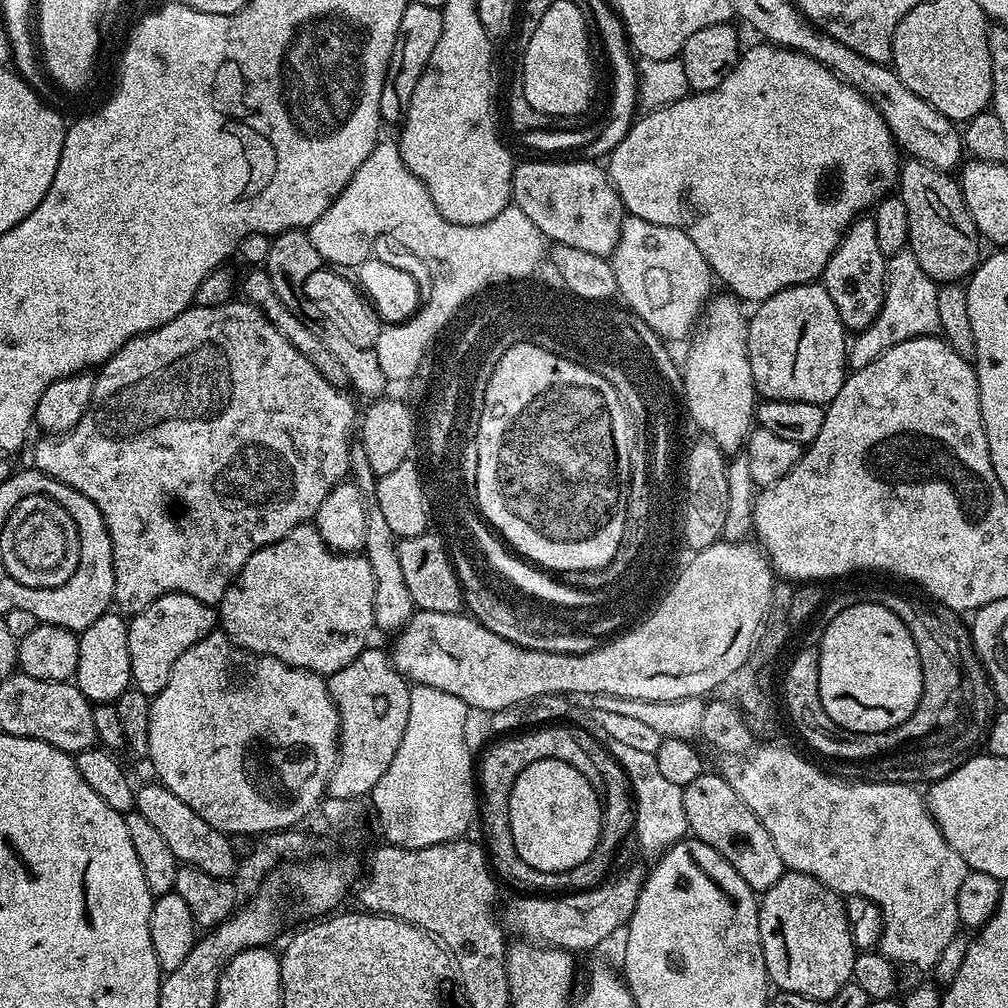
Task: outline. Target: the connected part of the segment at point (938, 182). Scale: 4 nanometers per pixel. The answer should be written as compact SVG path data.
M908 158L901 163L898 177L898 195L910 214L908 248L922 270L941 285L967 281L982 259L982 237L976 231L974 218L970 218L970 210L966 210L959 183L948 176L947 171L933 164Z

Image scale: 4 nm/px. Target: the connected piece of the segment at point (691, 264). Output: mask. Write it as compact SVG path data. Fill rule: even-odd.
M628 216L622 226L618 246L610 257L610 263L614 270L619 295L621 297L624 295L623 303L640 316L642 322L646 322L646 326L650 326L656 331L657 336L668 342L689 335L690 329L697 323L711 295L710 288L712 284L714 285L714 277L706 258L702 258L702 250L698 250L698 246L690 242L690 238L682 229L674 226L658 226L637 216Z

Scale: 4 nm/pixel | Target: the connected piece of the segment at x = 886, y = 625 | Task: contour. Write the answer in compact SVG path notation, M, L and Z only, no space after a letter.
M857 602L825 624L824 637L818 641L818 690L826 714L830 714L830 718L838 722L838 726L851 732L885 732L906 722L914 714L923 692L922 667L919 665L914 638L910 636L910 630L898 614L891 613L880 602Z

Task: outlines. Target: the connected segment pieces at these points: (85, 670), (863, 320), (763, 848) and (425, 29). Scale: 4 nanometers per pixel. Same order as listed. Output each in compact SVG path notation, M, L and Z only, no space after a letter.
M109 610L89 628L79 633L78 666L74 683L92 704L114 702L132 684L128 620L119 611Z
M861 214L844 233L834 254L830 254L830 262L826 262L822 277L826 294L830 294L838 310L838 318L842 318L849 333L860 333L874 322L883 306L886 282L886 258L882 250L878 250L878 238L874 238L874 222L871 215Z
M705 770L698 778L694 778L694 782L683 785L683 790L682 806L686 810L689 833L695 839L706 842L706 846L714 846L714 850L718 850L718 854L722 854L722 858L726 858L730 866L734 866L734 870L746 878L746 886L750 886L753 892L768 892L770 886L784 876L786 869L778 850L774 850L774 842L766 826L758 822L734 786L730 786L723 775L716 773L715 776L712 770Z
M409 2L402 14L402 22L398 26L398 38L394 42L394 50L390 54L390 62L386 70L386 78L382 86L380 99L380 118L385 125L399 125L404 118L410 98L414 94L414 86L418 86L418 78L422 78L422 70L426 62L430 62L430 54L434 54L434 46L442 34L442 14L434 6L422 6L418 2Z

